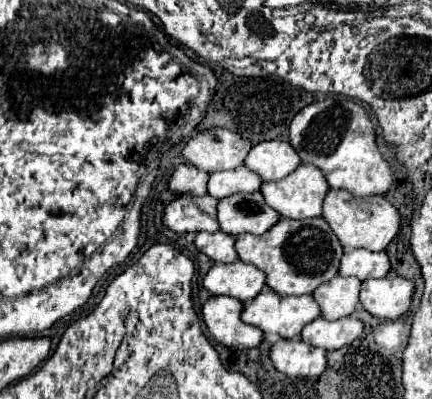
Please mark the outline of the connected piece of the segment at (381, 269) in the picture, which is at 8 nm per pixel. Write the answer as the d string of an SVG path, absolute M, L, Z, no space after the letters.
M349 249L341 259L341 275L357 277L361 281L373 277L385 277L391 269L389 257L385 251L365 251L365 249Z

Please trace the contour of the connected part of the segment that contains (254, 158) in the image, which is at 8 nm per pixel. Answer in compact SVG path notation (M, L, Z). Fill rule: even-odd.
M279 139L253 145L249 157L245 159L245 165L257 175L261 175L263 181L283 179L291 171L295 171L299 163L301 159L293 151L293 147L287 141L279 141Z

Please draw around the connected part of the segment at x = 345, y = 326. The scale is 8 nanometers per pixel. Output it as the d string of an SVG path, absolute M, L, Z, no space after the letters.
M319 317L303 329L301 339L309 345L333 351L343 345L351 345L355 339L359 339L363 327L363 321L359 321L357 317L345 317L337 321L327 321Z

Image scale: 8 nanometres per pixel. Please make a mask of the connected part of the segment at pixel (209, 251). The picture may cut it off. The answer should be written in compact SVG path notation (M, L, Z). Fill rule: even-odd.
M201 231L201 233L197 233L195 247L217 263L233 263L239 259L239 255L235 251L235 237L227 235L223 231L217 231L217 233Z

